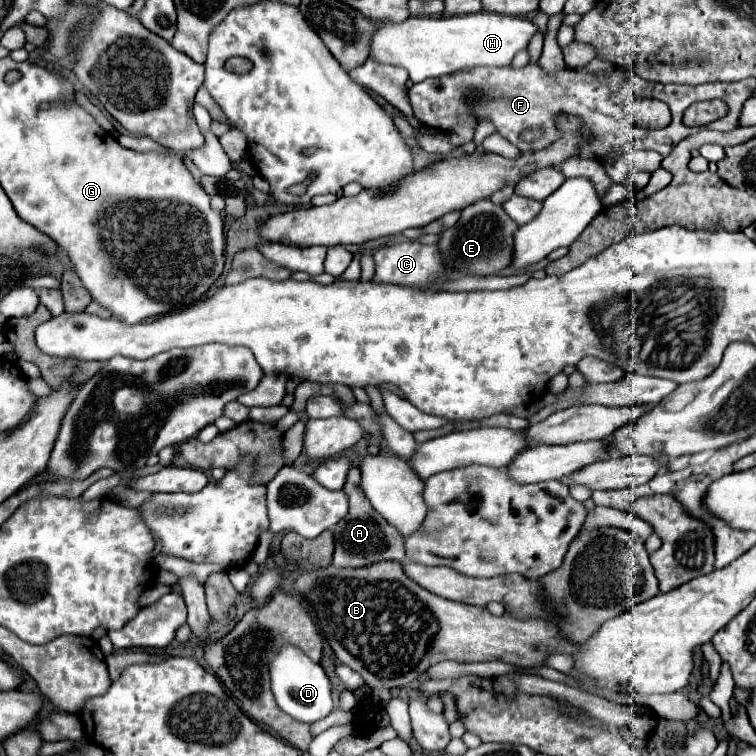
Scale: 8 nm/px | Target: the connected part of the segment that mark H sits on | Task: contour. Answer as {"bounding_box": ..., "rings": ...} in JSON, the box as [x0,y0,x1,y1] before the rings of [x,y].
{"bounding_box":[368,12,538,82],"rings":[[[490,12],[448,18],[410,16],[402,22],[384,20],[370,38],[368,56],[382,64],[402,66],[410,72],[412,82],[422,82],[474,66],[506,66],[518,50],[528,46],[536,30],[538,28],[530,20]]]}

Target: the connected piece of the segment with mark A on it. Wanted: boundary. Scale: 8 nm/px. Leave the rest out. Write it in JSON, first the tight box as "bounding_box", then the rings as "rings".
{"bounding_box":[334,466,404,568],"rings":[[[356,466],[350,468],[346,484],[344,484],[344,494],[348,496],[350,510],[348,514],[336,524],[334,528],[334,564],[342,568],[358,568],[362,564],[374,564],[378,560],[398,560],[404,562],[404,538],[402,534],[390,526],[378,512],[372,508],[372,504],[366,500],[364,492],[360,490],[360,472]]]}

